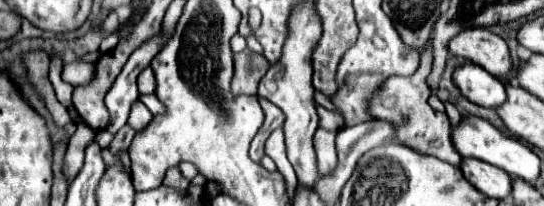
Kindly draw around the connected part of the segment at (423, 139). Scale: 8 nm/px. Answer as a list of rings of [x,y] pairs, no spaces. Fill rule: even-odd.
[[[432,37],[429,39],[426,48],[421,53],[420,66],[409,78],[405,76],[391,76],[381,90],[373,96],[371,100],[371,114],[375,118],[387,120],[396,127],[396,141],[406,146],[411,146],[413,150],[427,154],[427,156],[435,156],[439,160],[445,160],[453,166],[461,164],[461,156],[457,154],[453,142],[451,142],[451,124],[447,114],[436,112],[427,103],[431,92],[427,86],[427,76],[431,72],[433,63]]]

